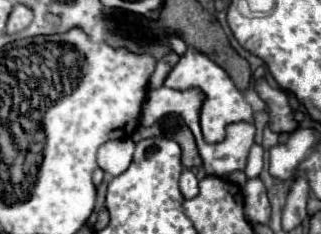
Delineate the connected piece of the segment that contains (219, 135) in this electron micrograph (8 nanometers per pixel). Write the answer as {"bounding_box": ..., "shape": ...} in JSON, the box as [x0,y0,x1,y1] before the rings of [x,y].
{"bounding_box":[165,48,253,144],"shape":[[[187,48],[187,52],[179,58],[179,62],[171,68],[167,80],[165,80],[167,88],[173,90],[189,90],[189,88],[199,88],[205,94],[203,106],[201,106],[201,114],[199,114],[199,122],[201,122],[201,130],[203,130],[203,138],[209,144],[217,144],[223,142],[225,138],[225,128],[227,124],[235,124],[235,122],[253,122],[253,110],[247,104],[247,100],[243,98],[243,94],[235,88],[233,80],[227,76],[227,72],[217,66],[213,60],[209,60],[205,54],[197,52],[195,48]]]}

